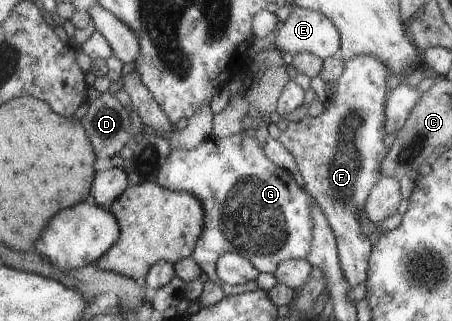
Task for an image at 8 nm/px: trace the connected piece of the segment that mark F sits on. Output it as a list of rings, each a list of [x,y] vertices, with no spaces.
[[[356,54],[342,61],[342,73],[334,83],[334,94],[324,103],[324,110],[318,116],[306,116],[297,122],[289,121],[280,132],[277,140],[292,156],[298,170],[297,181],[309,193],[313,204],[316,204],[328,226],[334,234],[337,259],[344,280],[351,287],[365,282],[367,277],[368,255],[370,242],[360,230],[358,212],[362,212],[365,198],[380,176],[380,162],[386,156],[387,148],[382,144],[384,138],[384,102],[388,89],[384,87],[388,68],[372,54]]]

